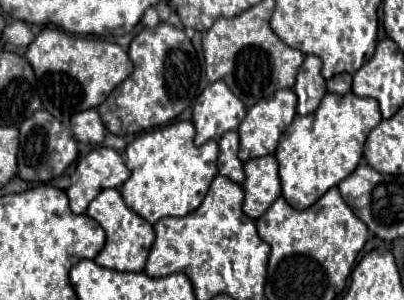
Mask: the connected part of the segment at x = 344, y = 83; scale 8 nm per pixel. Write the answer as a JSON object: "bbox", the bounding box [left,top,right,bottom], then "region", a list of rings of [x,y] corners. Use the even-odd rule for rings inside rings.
{"bbox":[327,74,351,94],"region":[[[341,74],[341,76],[333,76],[331,80],[327,80],[327,90],[335,92],[335,94],[345,94],[351,90],[351,74]]]}

